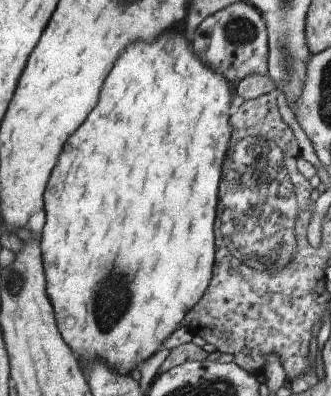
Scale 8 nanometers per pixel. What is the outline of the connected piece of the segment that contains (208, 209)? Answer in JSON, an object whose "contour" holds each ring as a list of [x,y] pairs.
{"contour":[[[167,31],[153,42],[135,42],[128,45],[115,60],[109,75],[102,85],[95,109],[85,118],[75,135],[67,139],[67,147],[59,154],[57,163],[51,172],[45,190],[46,221],[40,236],[40,248],[46,275],[46,290],[49,301],[54,307],[56,322],[65,343],[72,349],[83,371],[88,364],[103,360],[119,376],[130,375],[141,363],[157,353],[180,323],[188,311],[203,297],[213,275],[215,265],[215,235],[213,225],[217,217],[217,193],[221,181],[221,167],[225,151],[231,137],[229,125],[229,103],[234,91],[223,74],[208,68],[189,49],[184,34],[171,34]]]}

